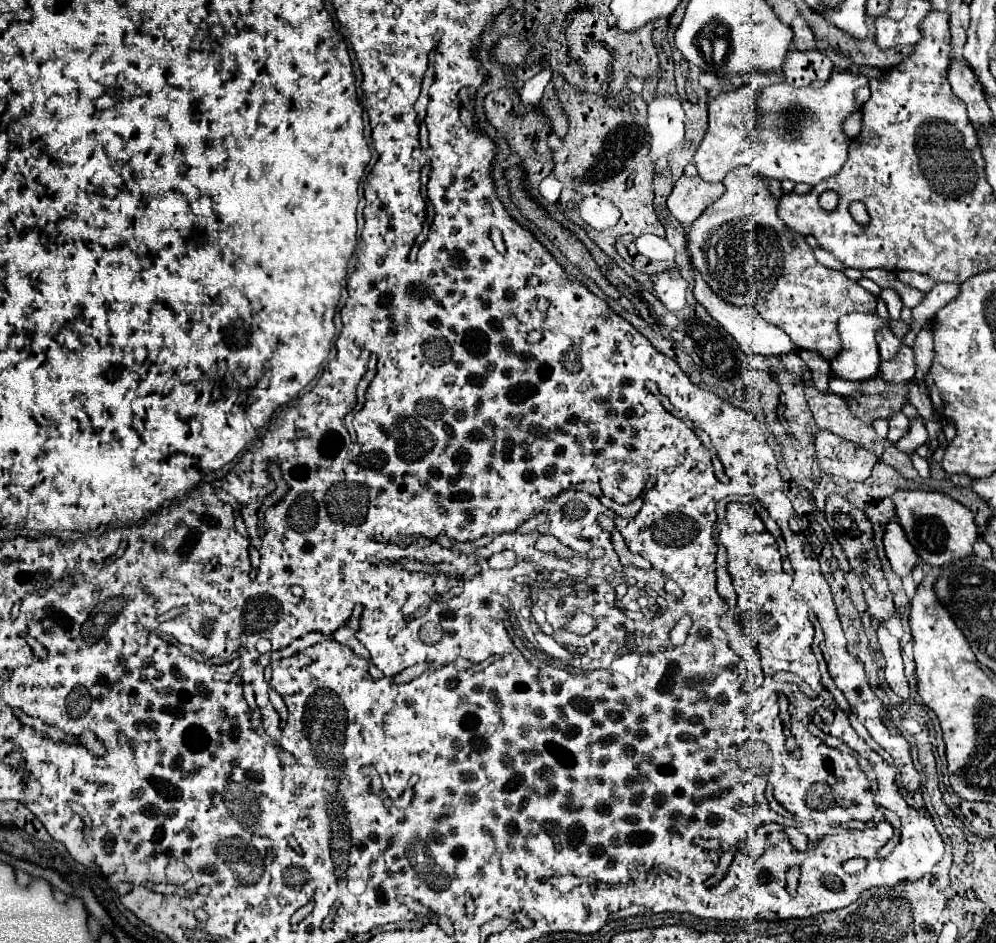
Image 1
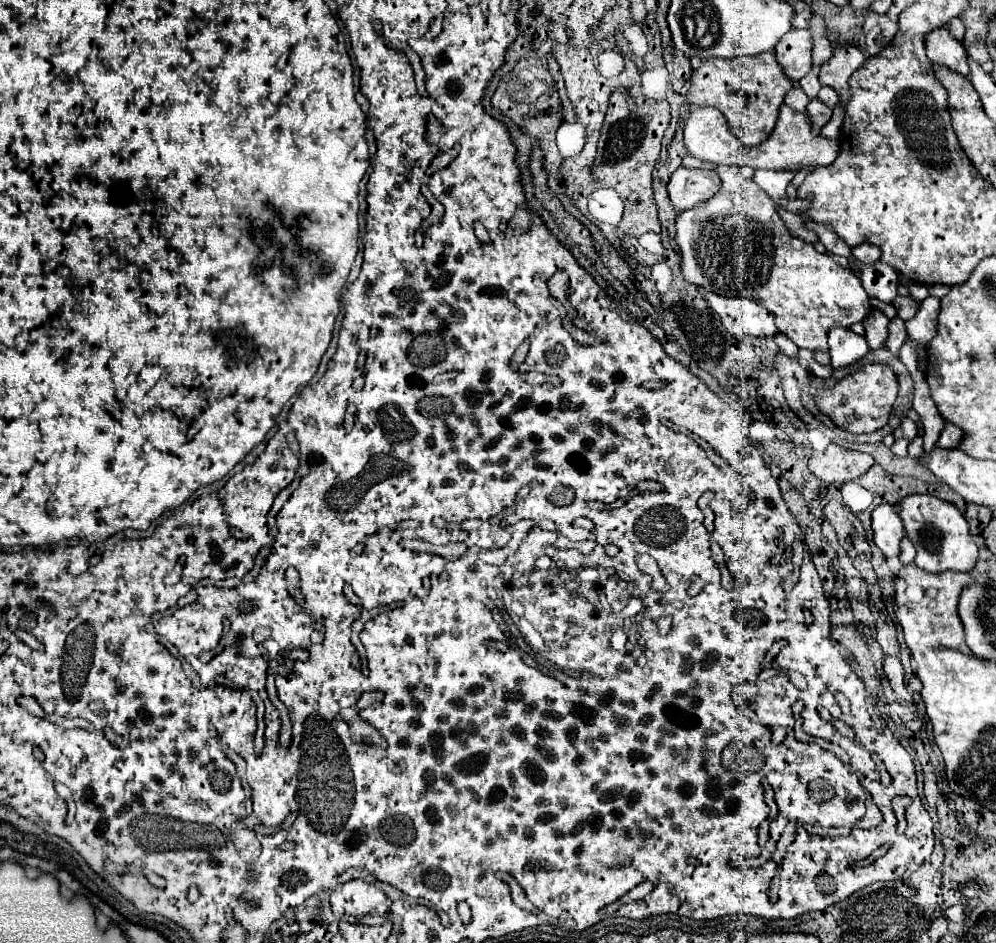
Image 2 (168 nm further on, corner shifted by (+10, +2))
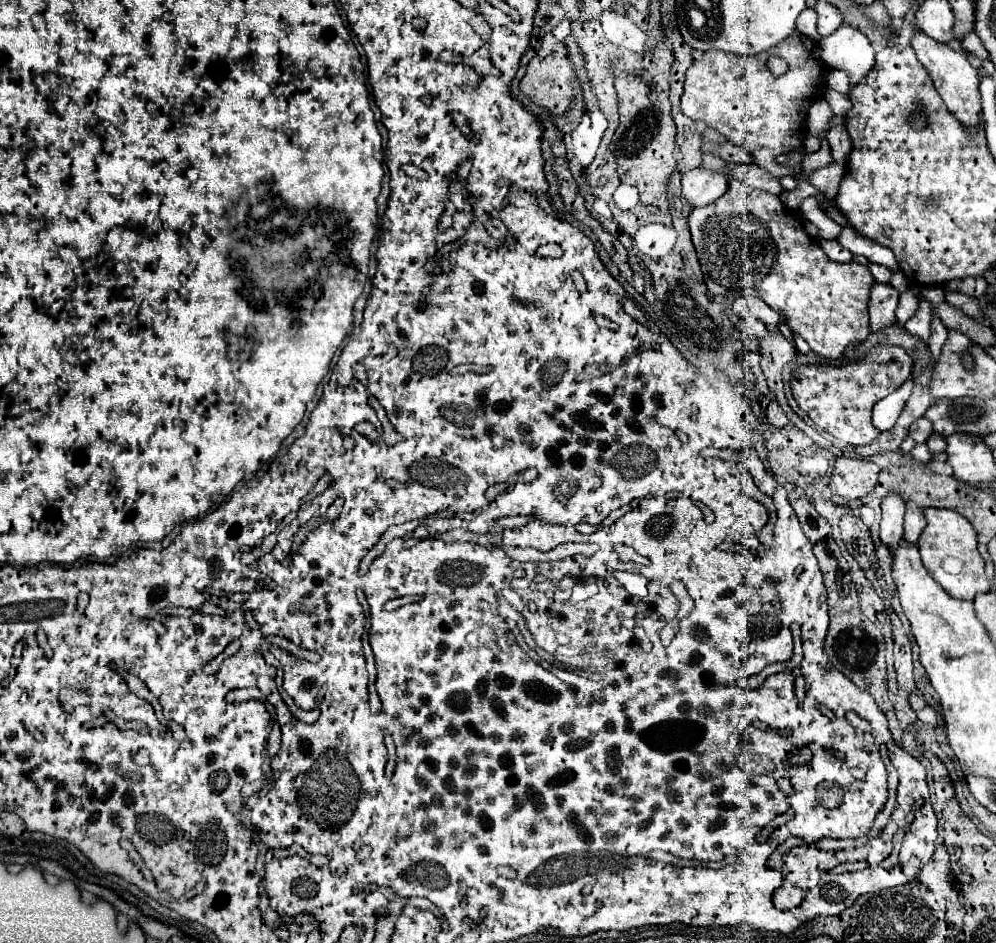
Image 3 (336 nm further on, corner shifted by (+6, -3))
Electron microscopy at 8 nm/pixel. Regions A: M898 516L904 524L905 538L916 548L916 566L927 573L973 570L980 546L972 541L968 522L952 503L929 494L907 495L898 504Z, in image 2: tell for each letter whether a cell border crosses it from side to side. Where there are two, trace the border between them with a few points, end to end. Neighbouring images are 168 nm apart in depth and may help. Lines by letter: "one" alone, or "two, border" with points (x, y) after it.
A: one

